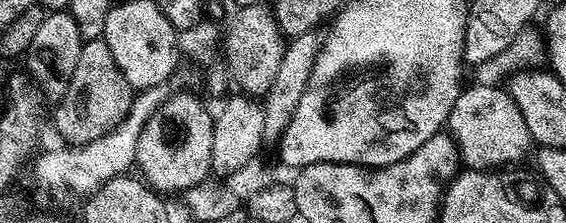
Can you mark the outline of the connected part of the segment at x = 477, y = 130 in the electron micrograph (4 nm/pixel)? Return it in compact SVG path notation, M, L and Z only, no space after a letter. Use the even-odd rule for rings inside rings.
M466 85L451 108L447 130L457 145L460 161L470 170L512 167L534 145L517 104L500 85Z

